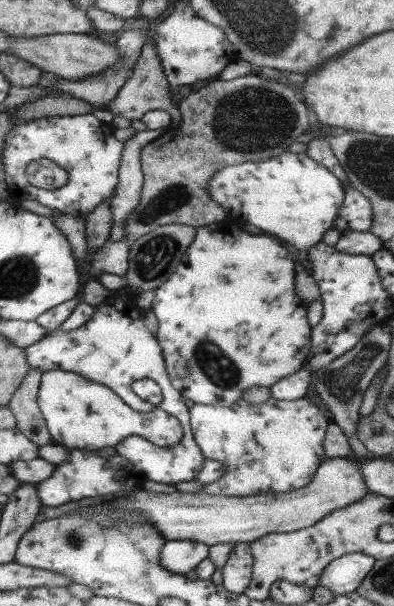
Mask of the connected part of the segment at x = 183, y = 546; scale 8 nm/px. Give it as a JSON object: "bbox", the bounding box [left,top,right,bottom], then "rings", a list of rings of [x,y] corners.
{"bbox":[161,540,210,575],"rings":[[[168,540],[161,549],[162,565],[173,574],[186,575],[208,557],[210,546],[190,540]]]}

